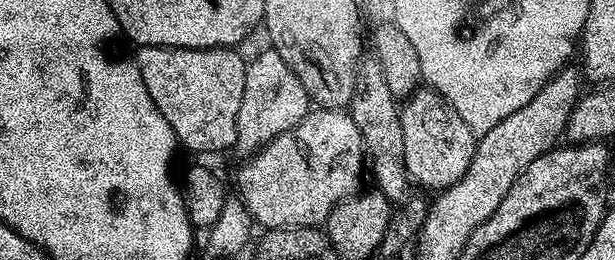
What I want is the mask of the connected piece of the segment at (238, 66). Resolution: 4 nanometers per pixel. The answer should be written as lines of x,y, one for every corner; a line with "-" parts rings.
140,47
134,58
146,81
146,89
162,117
174,129
177,144
192,151
224,151
235,148
238,133
238,109
242,106
242,89
246,89
246,59
231,47

